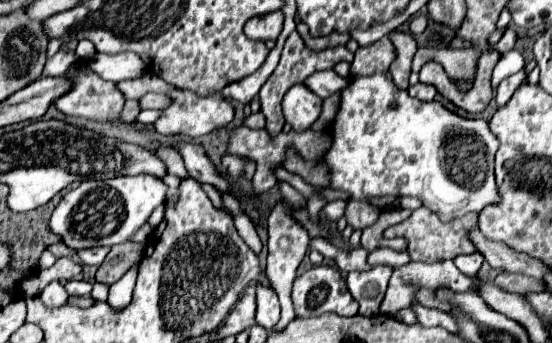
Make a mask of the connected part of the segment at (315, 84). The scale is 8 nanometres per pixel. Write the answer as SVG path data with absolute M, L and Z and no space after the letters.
M320 70L320 72L314 72L312 76L308 76L306 80L304 80L304 86L308 88L308 90L312 90L316 96L320 96L320 98L328 98L328 96L332 96L334 92L338 92L338 90L342 90L342 88L346 88L346 80L344 78L340 78L334 70Z

